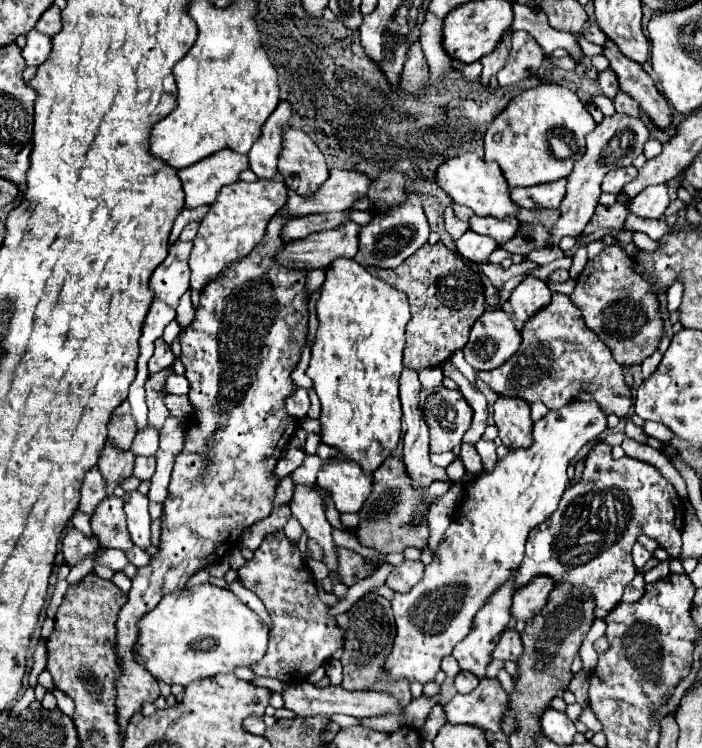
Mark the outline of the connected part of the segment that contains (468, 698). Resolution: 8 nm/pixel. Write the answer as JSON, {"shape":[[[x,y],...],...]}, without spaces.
{"shape":[[[484,680],[470,694],[456,694],[450,702],[446,702],[442,706],[444,706],[448,724],[472,724],[472,726],[478,726],[484,730],[498,732],[500,730],[500,714],[504,714],[504,706],[508,706],[508,696],[500,688],[500,682]]]}

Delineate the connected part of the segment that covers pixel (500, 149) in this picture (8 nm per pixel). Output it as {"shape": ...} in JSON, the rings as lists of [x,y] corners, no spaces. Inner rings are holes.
{"shape":[[[540,84],[532,90],[526,90],[520,96],[516,96],[504,108],[504,112],[500,112],[494,118],[494,122],[490,124],[490,128],[484,136],[484,152],[486,152],[484,160],[498,162],[498,166],[510,186],[536,186],[536,184],[560,180],[572,172],[572,164],[584,154],[584,138],[594,128],[596,128],[596,124],[594,124],[592,116],[588,114],[586,106],[578,100],[578,96],[572,90],[562,88],[558,84]],[[554,128],[568,130],[572,134],[572,138],[576,140],[578,150],[572,156],[574,160],[572,158],[558,160],[550,152],[548,134]]]}

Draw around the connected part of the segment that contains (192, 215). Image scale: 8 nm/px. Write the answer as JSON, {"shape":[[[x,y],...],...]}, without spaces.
{"shape":[[[206,206],[196,208],[196,210],[182,210],[182,212],[178,214],[178,218],[174,220],[174,226],[172,226],[172,232],[170,232],[170,244],[176,242],[176,238],[180,236],[182,228],[184,228],[188,222],[192,222],[192,220],[202,220],[202,216],[204,216],[206,210],[208,210]]]}

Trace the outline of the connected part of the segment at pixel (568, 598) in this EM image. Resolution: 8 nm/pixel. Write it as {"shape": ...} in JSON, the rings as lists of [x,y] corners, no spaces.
{"shape":[[[556,584],[550,592],[550,598],[542,612],[526,622],[524,632],[520,634],[524,654],[518,662],[518,674],[520,680],[516,680],[516,694],[510,698],[512,712],[524,726],[532,726],[532,730],[540,730],[540,722],[536,722],[536,714],[544,706],[550,706],[550,700],[556,696],[558,690],[566,690],[572,674],[570,664],[574,656],[578,654],[578,648],[582,640],[586,638],[590,626],[594,622],[594,606],[592,598],[588,598],[588,590],[568,586],[568,584]]]}

